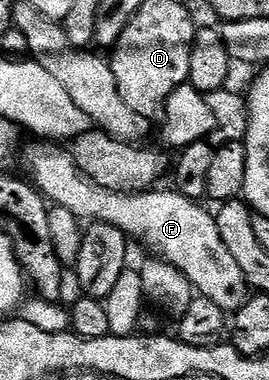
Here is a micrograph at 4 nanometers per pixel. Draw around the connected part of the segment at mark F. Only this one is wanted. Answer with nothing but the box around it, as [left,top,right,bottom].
[22,142,250,314]

